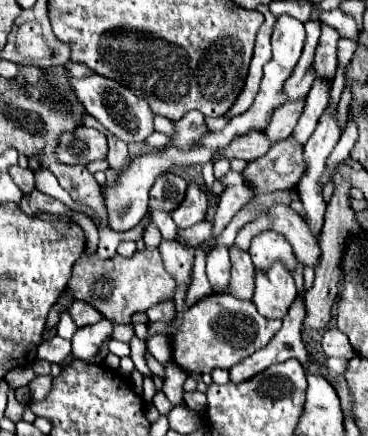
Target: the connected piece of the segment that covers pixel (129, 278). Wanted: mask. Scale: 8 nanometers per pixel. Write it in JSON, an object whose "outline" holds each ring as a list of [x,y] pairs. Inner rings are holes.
{"outline":[[[137,250],[131,258],[113,256],[109,260],[99,260],[97,256],[81,256],[73,266],[73,276],[69,280],[67,292],[75,296],[75,300],[89,302],[95,306],[105,318],[117,324],[129,324],[135,312],[145,312],[159,302],[171,302],[175,298],[177,282],[165,270],[161,252],[155,250]]]}

